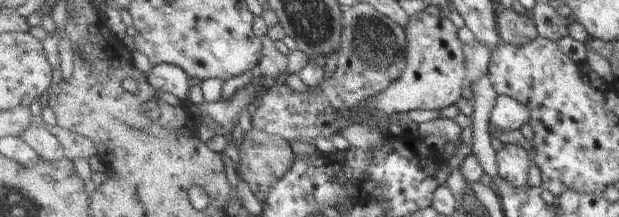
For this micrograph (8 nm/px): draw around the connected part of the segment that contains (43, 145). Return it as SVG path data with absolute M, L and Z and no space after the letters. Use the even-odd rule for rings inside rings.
M45 97L36 100L35 105L31 107L31 112L33 113L31 124L18 137L42 159L60 161L66 158L64 156L64 148L58 142L58 138L52 132L48 132L46 124L42 120L44 103Z

